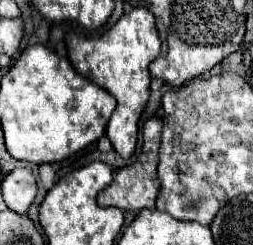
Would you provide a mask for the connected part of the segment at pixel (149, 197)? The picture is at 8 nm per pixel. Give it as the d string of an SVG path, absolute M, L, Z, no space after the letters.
M151 117L143 127L143 149L135 163L121 167L115 171L115 177L109 187L105 187L97 201L103 207L119 207L125 211L141 211L141 209L155 209L155 199L159 193L159 179L157 179L157 161L159 161L159 145L161 145L161 119Z

